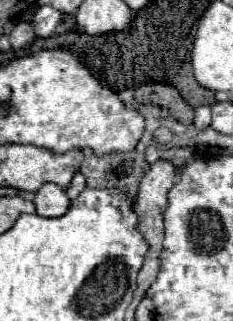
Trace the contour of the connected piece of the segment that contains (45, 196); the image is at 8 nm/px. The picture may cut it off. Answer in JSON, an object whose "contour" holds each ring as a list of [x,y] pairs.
{"contour":[[[45,184],[35,194],[35,208],[39,216],[47,218],[59,218],[69,210],[71,200],[65,196],[65,192],[55,184]]]}

